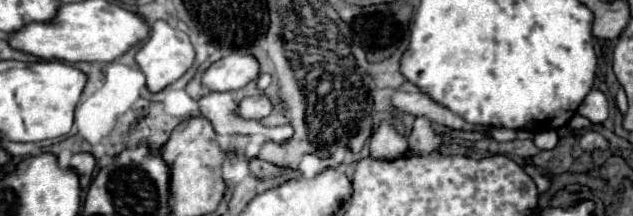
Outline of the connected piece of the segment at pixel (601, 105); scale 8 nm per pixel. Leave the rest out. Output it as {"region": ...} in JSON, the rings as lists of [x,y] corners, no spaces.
{"region":[[[591,90],[587,94],[587,98],[581,102],[577,114],[583,116],[583,118],[589,118],[595,124],[605,122],[607,116],[609,116],[609,104],[607,104],[605,94],[599,92],[599,90]]]}

